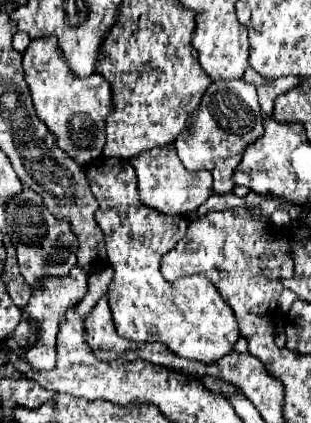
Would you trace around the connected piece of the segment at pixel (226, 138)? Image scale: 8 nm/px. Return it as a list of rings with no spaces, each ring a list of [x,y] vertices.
[[[243,79],[213,81],[205,91],[199,109],[191,115],[187,127],[175,141],[175,147],[187,171],[207,169],[213,175],[213,191],[217,195],[225,195],[235,187],[233,171],[239,165],[243,151],[261,135],[263,125],[255,87]]]

